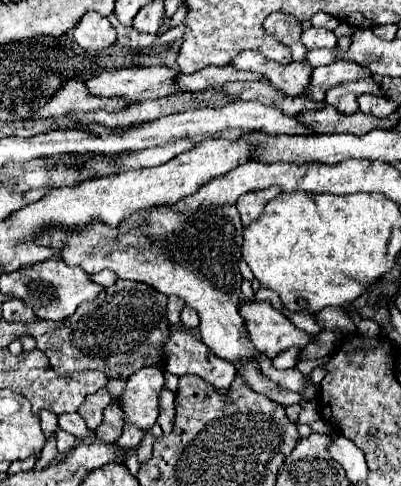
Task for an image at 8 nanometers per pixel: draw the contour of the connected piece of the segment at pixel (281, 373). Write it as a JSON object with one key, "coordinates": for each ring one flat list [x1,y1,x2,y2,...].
{"coordinates":[[268,358,264,360,264,374,266,374,272,382,276,382,278,386,288,388,288,390,292,390,292,392,302,394,302,390,306,388,306,378,304,378,304,374,302,374,300,370,296,370,296,368,276,370,276,368,272,366,272,360,268,360]]}

